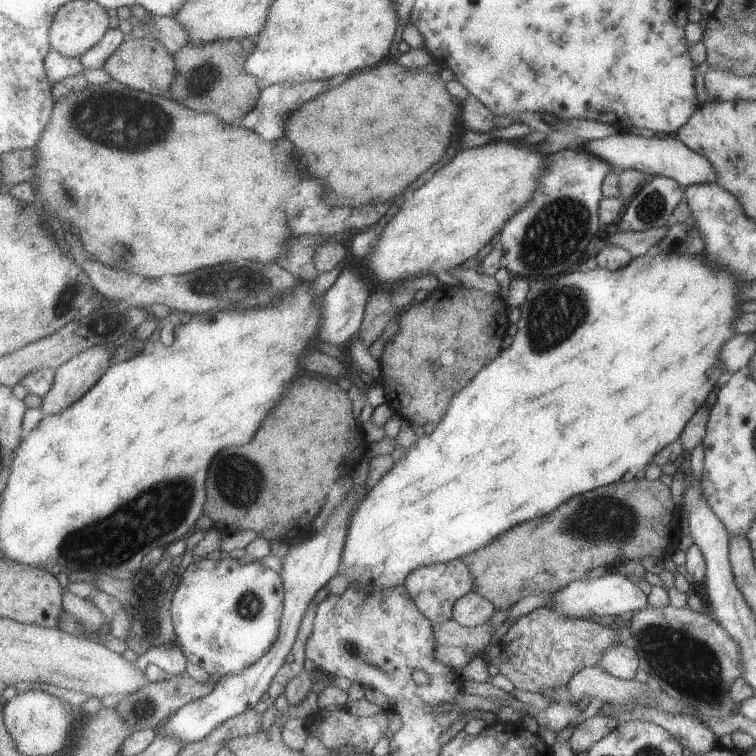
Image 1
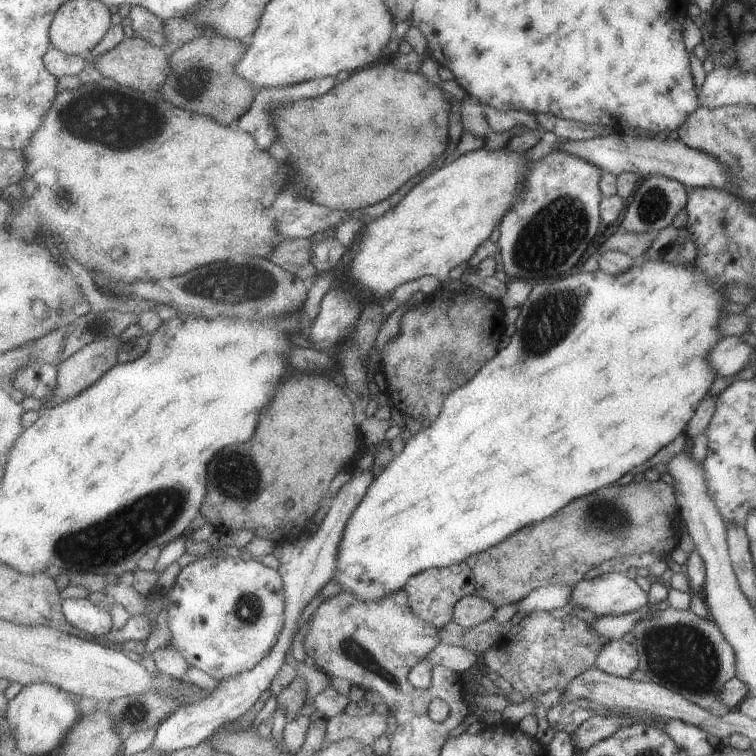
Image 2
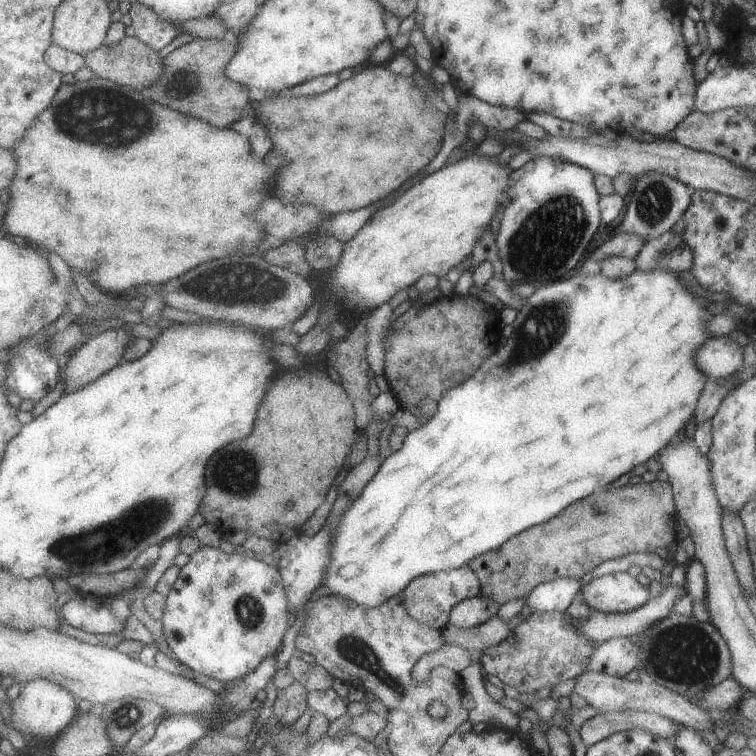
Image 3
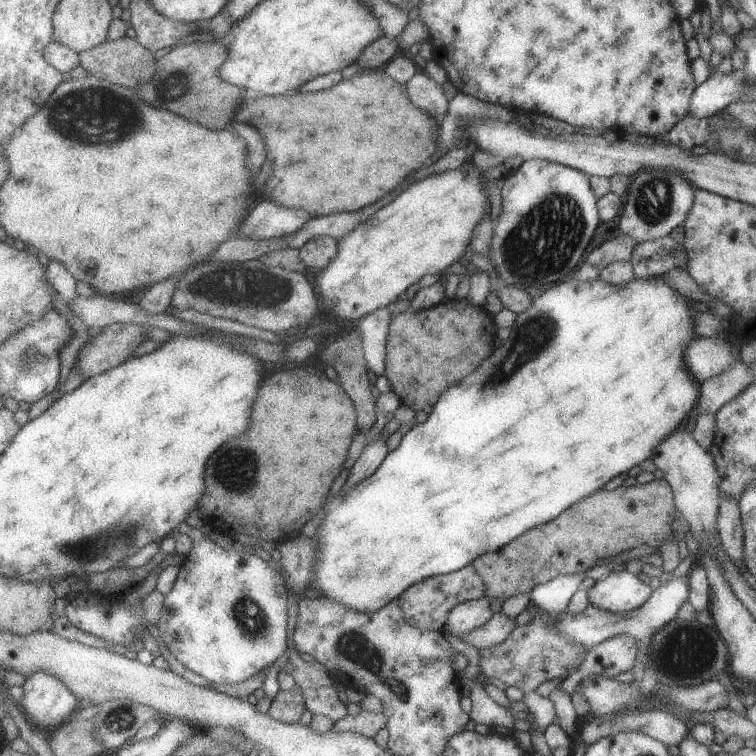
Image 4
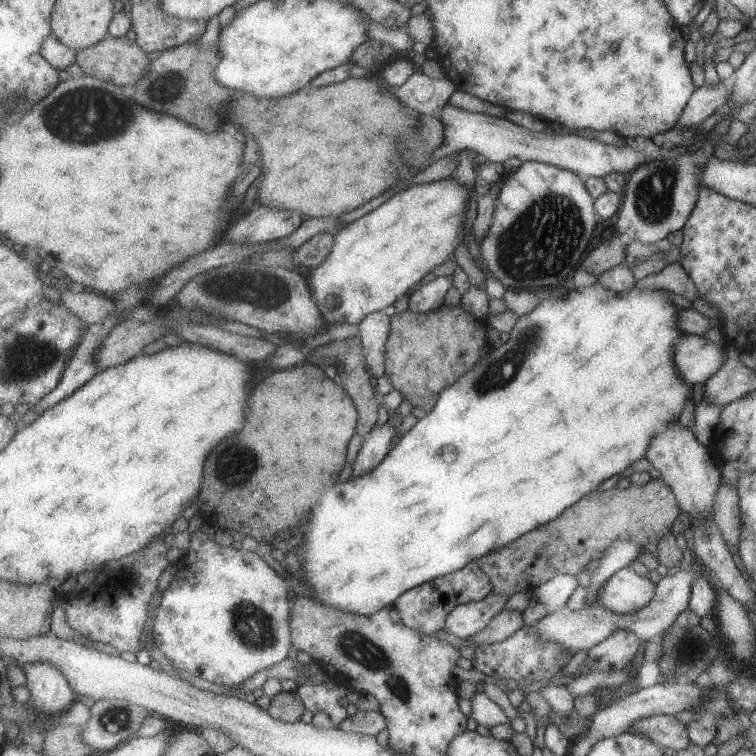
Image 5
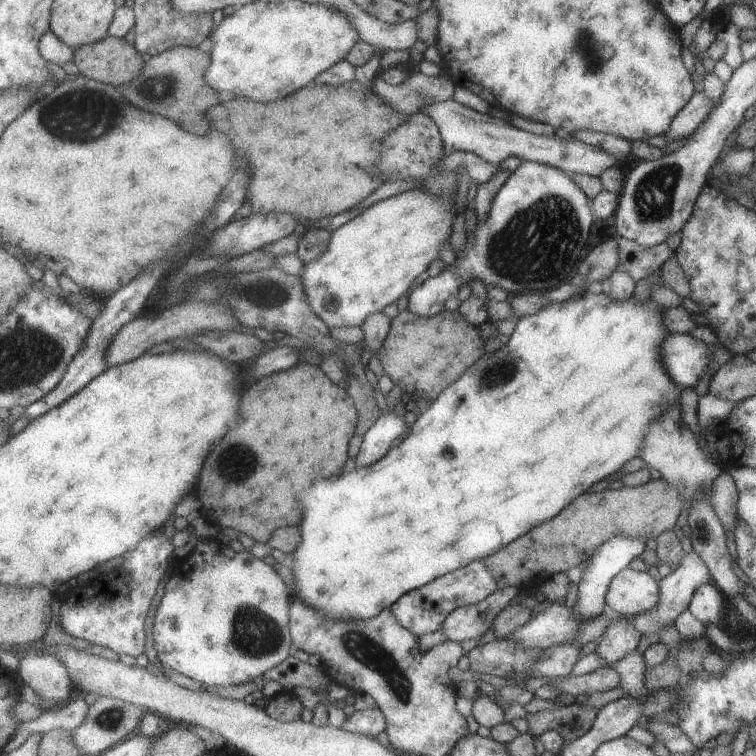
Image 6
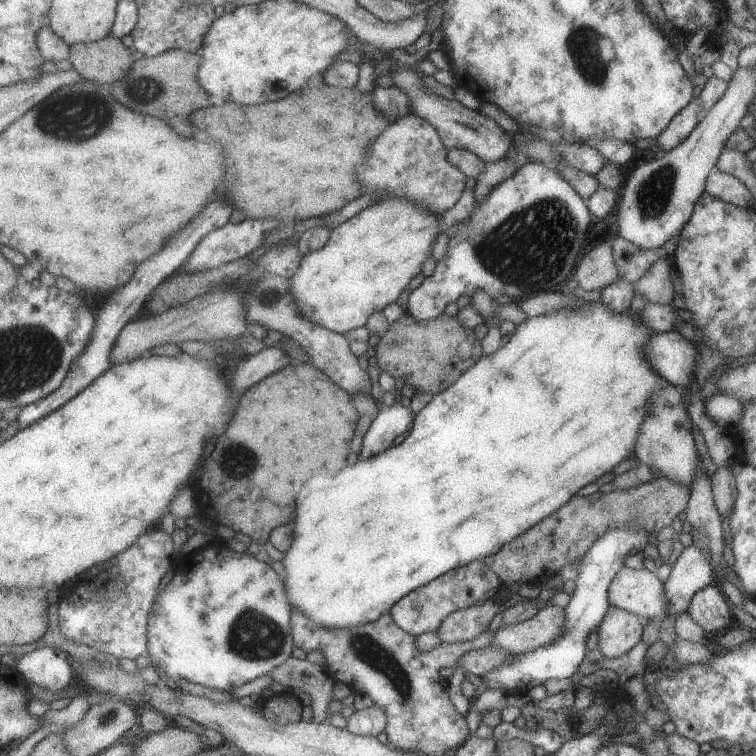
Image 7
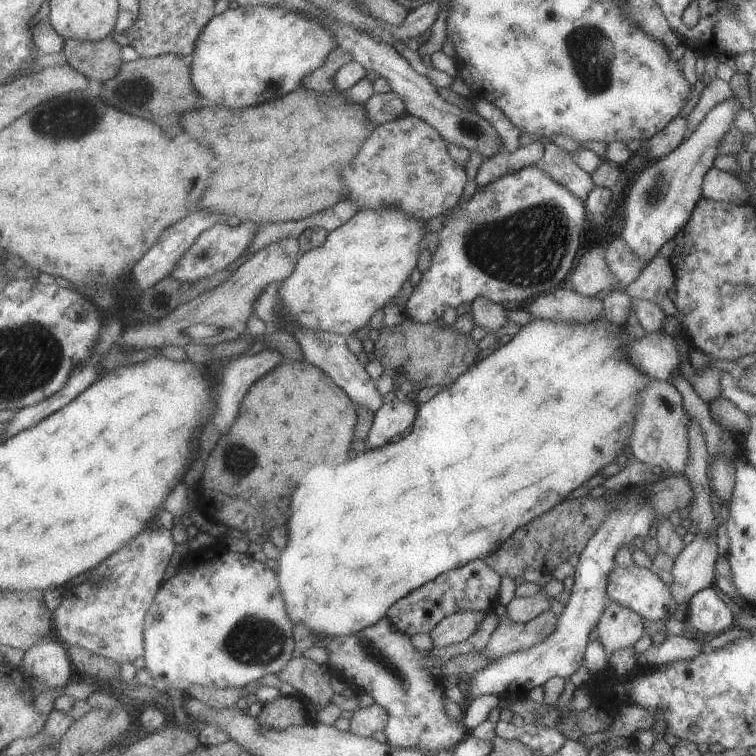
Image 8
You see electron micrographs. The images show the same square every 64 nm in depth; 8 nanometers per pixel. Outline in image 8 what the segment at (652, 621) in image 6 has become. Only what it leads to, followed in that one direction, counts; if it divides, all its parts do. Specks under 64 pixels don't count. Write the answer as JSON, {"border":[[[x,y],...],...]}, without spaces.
{"border":[[[698,533],[675,558],[670,570],[673,579],[668,586],[677,606],[688,603],[694,594],[716,583],[714,564],[719,557],[716,540],[714,533]]]}

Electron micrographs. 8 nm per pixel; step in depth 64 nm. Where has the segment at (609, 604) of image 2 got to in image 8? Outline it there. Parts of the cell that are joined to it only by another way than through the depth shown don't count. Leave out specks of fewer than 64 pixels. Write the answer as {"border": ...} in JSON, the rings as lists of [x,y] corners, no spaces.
{"border":[[[632,566],[626,569],[616,567],[609,575],[607,595],[610,600],[637,612],[646,620],[669,620],[677,608],[677,602],[672,596],[668,584],[657,576],[654,569],[645,567]]]}

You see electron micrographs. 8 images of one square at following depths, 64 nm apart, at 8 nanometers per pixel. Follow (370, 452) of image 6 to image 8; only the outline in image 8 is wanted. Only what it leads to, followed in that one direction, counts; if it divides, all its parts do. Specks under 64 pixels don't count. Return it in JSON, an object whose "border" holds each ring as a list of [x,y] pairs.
{"border":[[[412,397],[406,402],[398,399],[386,403],[378,412],[367,438],[366,450],[376,450],[389,445],[396,436],[402,436],[410,431],[417,415]]]}

